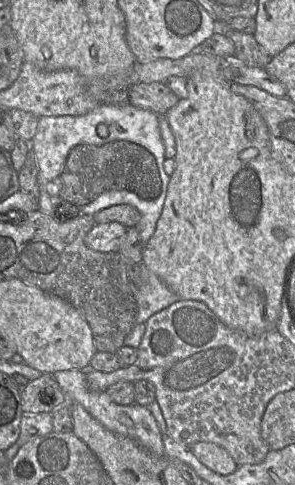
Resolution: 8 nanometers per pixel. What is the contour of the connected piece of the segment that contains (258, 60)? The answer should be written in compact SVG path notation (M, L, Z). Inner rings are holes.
M214 20L214 32L225 34L230 38L235 46L234 57L250 67L265 68L272 58L257 43L252 34L236 31L230 28L226 22Z

